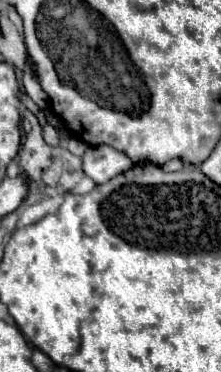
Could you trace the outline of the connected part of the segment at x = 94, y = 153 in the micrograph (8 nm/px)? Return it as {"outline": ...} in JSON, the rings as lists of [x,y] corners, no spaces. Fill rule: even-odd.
{"outline":[[[90,145],[82,159],[84,159],[84,173],[92,177],[98,185],[110,181],[112,177],[124,173],[126,169],[130,169],[130,165],[134,165],[134,161],[126,157],[126,153],[110,145],[96,145],[96,147]]]}

